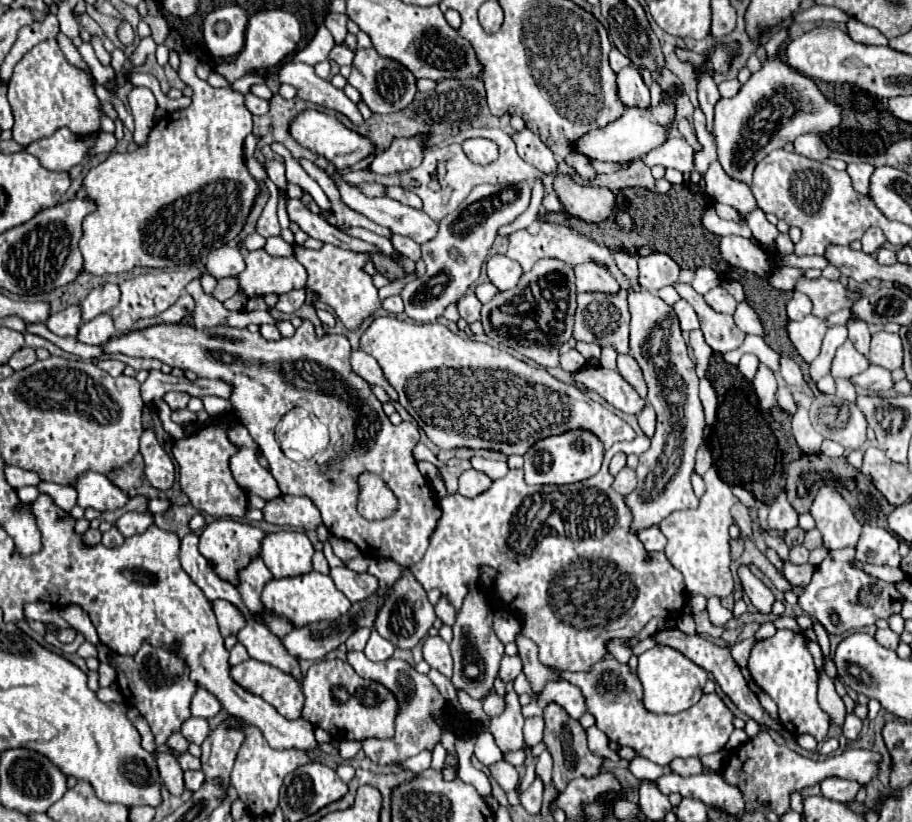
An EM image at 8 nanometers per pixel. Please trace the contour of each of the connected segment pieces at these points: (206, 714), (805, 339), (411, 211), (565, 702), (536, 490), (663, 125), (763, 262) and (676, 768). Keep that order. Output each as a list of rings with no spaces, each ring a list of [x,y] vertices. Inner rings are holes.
[[[203,686],[197,688],[193,700],[191,700],[191,714],[201,716],[201,718],[211,718],[221,710],[221,704],[211,692],[207,692]]]
[[[805,316],[799,322],[795,322],[795,320],[787,322],[789,338],[805,362],[811,362],[819,354],[825,330],[827,330],[825,320],[821,320],[817,316]]]
[[[325,170],[327,172],[327,176],[335,182],[335,186],[339,188],[339,192],[341,192],[341,200],[349,206],[349,208],[353,208],[353,210],[357,210],[357,212],[361,212],[363,216],[367,216],[369,220],[373,220],[375,224],[381,224],[381,226],[387,226],[393,234],[401,234],[401,236],[409,236],[411,240],[415,240],[417,244],[423,244],[423,242],[427,242],[427,240],[431,240],[435,234],[437,234],[437,222],[435,220],[431,220],[423,210],[417,210],[417,208],[411,208],[411,206],[405,206],[405,204],[399,204],[397,200],[391,200],[391,198],[369,198],[369,196],[365,196],[357,186],[353,186],[353,184],[349,184],[347,180],[343,180],[343,176],[339,176],[339,172],[337,170]]]
[[[567,680],[550,681],[547,683],[543,692],[539,694],[539,698],[533,702],[533,706],[537,706],[541,712],[547,704],[559,704],[563,706],[563,710],[571,716],[571,718],[581,718],[587,708],[585,708],[585,698],[581,694],[581,690],[573,684],[569,684]]]
[[[607,454],[601,470],[593,478],[561,486],[561,494],[567,494],[561,508],[563,514],[557,514],[555,520],[543,520],[541,526],[533,524],[539,520],[535,520],[535,512],[529,512],[529,506],[535,510],[533,494],[541,494],[547,488],[527,486],[523,482],[523,470],[509,470],[507,476],[495,480],[491,488],[477,498],[463,498],[461,494],[445,496],[439,502],[443,516],[431,536],[431,544],[425,556],[409,566],[411,574],[427,592],[437,588],[447,594],[449,602],[459,610],[467,586],[477,586],[479,568],[483,564],[493,566],[497,576],[491,584],[489,598],[495,600],[497,596],[509,612],[525,614],[521,634],[539,646],[539,660],[545,666],[561,670],[589,670],[591,664],[605,656],[605,642],[609,638],[631,638],[639,634],[651,618],[667,618],[671,612],[679,612],[687,600],[683,598],[687,592],[681,572],[671,566],[663,552],[647,552],[637,534],[631,532],[631,510],[625,498],[611,488],[611,480],[615,478],[607,472],[609,460],[611,456]],[[535,528],[547,528],[547,534],[539,538],[533,548]]]
[[[669,98],[661,100],[657,108],[625,108],[623,116],[603,128],[591,130],[587,132],[587,136],[581,136],[575,142],[575,152],[587,156],[589,160],[601,160],[601,162],[617,162],[617,164],[625,164],[637,158],[643,158],[647,152],[651,152],[653,148],[661,146],[667,140],[667,130],[673,122],[675,116],[675,106],[671,104]]]
[[[725,236],[721,238],[721,256],[731,266],[743,268],[757,276],[767,276],[777,268],[775,260],[771,260],[755,242],[741,236]]]
[[[685,758],[685,760],[673,760],[671,770],[679,776],[691,776],[691,774],[701,774],[703,764],[699,758]]]

